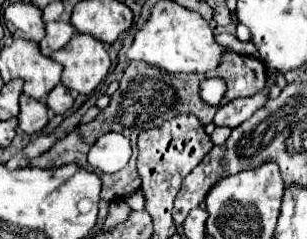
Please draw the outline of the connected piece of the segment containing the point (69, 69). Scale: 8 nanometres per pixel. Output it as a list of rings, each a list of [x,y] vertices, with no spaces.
[[[76,34],[72,40],[52,52],[54,62],[62,64],[62,84],[78,94],[90,94],[110,70],[110,56],[102,42],[88,34]]]

